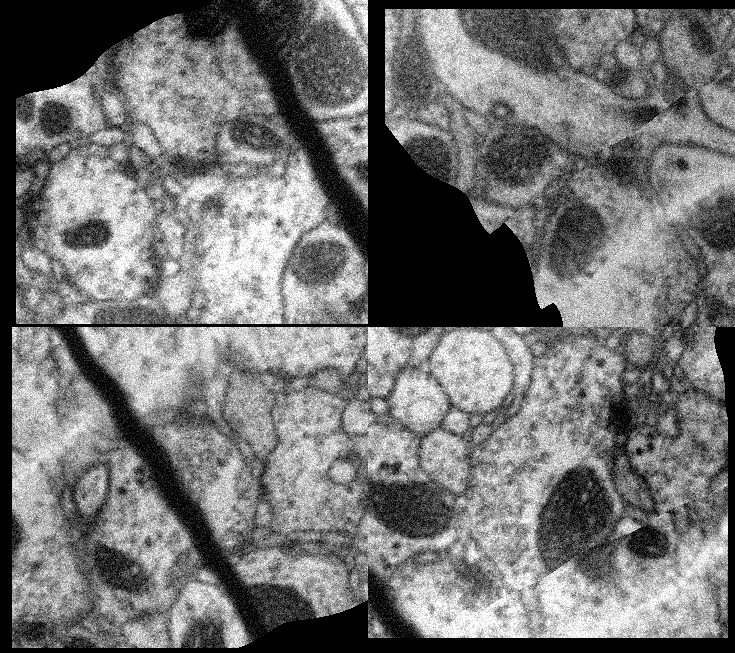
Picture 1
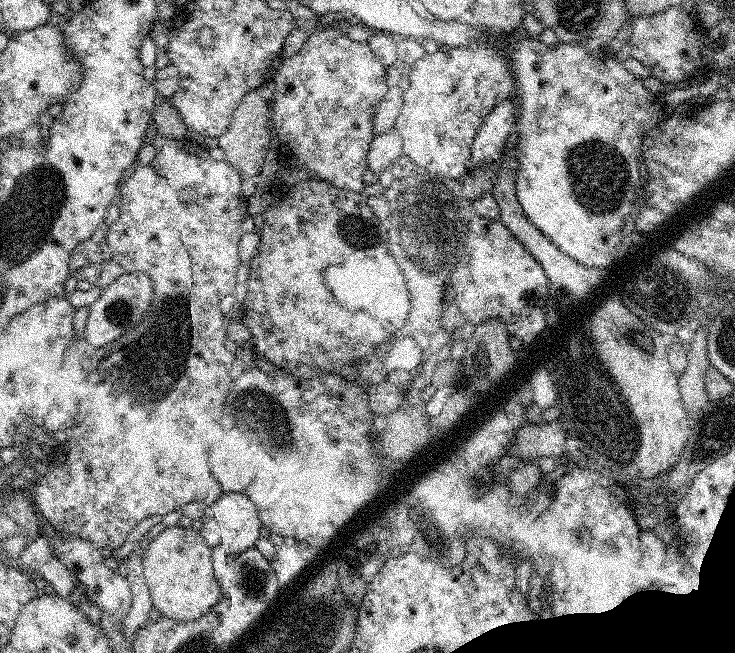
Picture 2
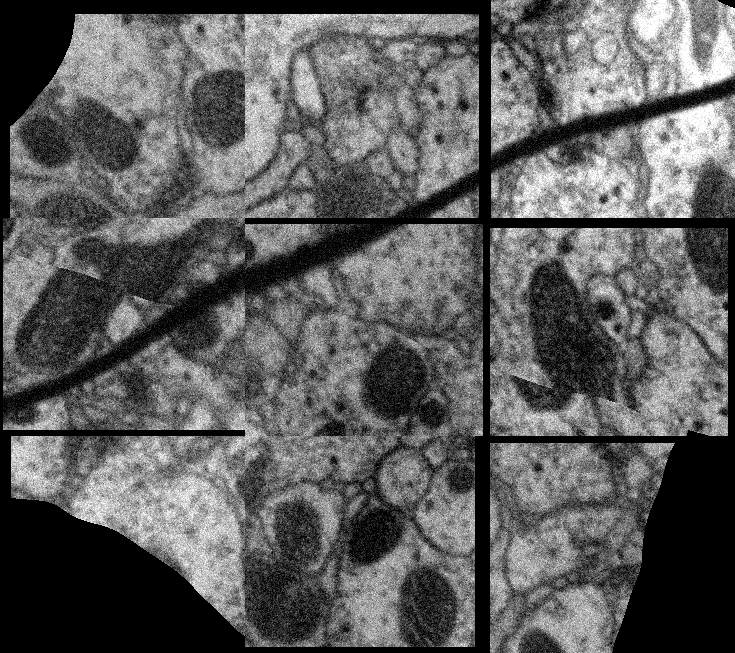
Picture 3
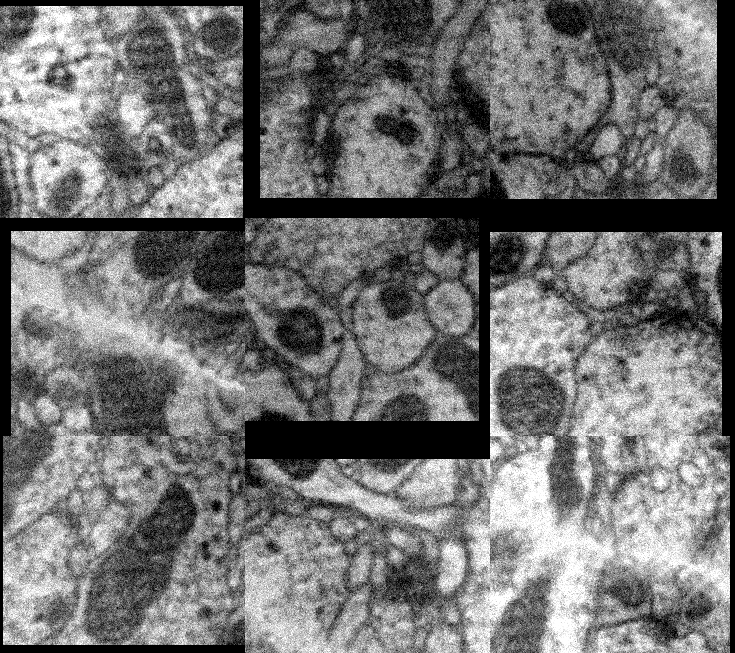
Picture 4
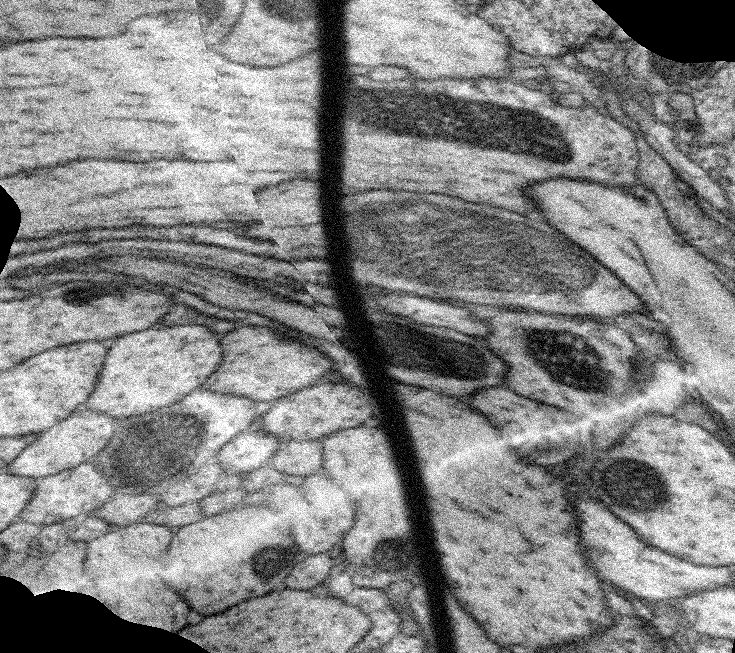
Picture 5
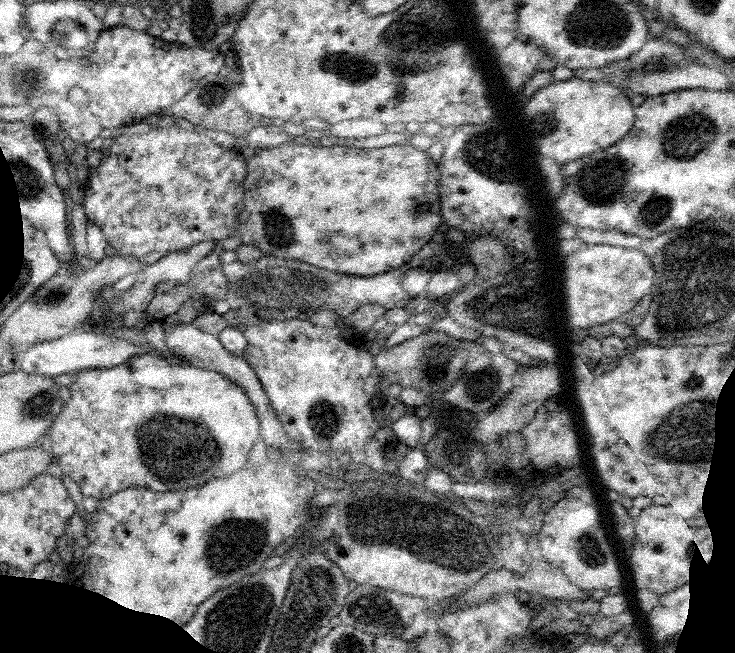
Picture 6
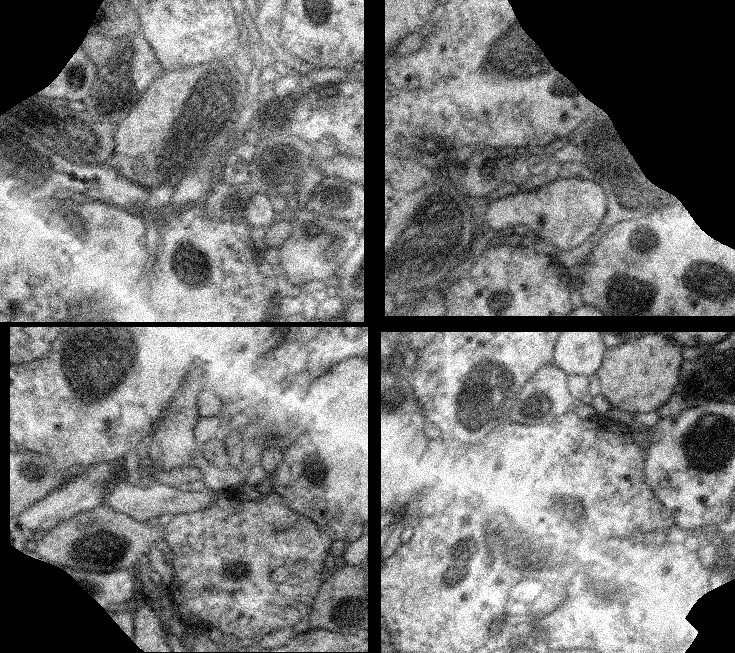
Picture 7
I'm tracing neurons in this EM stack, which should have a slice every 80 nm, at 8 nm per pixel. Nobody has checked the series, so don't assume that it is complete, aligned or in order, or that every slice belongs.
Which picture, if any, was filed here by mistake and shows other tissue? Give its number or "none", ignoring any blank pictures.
5

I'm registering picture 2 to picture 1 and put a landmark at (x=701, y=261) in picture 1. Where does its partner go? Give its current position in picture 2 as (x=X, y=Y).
(x=643, y=153)

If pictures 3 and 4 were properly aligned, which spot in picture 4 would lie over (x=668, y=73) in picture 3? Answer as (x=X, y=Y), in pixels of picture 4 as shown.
(x=596, y=485)

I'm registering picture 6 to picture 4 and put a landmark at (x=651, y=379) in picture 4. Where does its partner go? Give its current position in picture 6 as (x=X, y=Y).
(x=142, y=569)

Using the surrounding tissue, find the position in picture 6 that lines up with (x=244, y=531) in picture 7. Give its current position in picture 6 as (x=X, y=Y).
(x=180, y=219)

